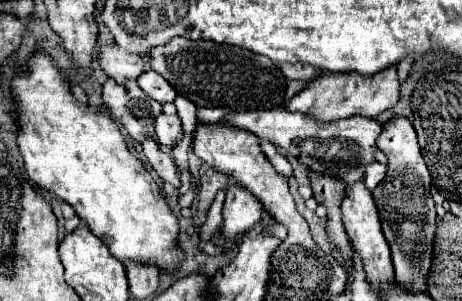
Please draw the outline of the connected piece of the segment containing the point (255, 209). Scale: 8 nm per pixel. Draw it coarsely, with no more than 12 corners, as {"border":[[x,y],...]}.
{"border":[[232,184],[222,208],[222,236],[242,234],[262,220],[262,204]]}

